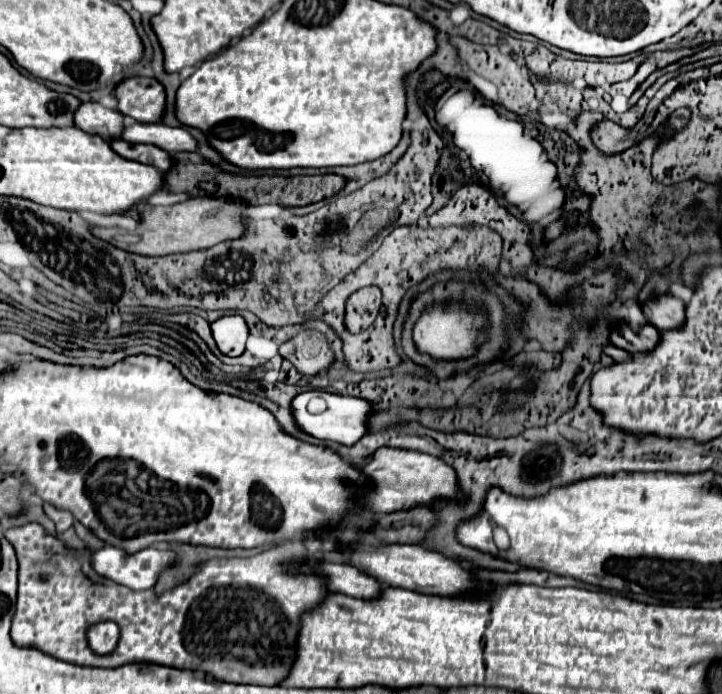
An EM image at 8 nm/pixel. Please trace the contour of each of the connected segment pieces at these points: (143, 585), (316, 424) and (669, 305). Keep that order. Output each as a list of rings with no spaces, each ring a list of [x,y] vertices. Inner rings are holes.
[[[103,546],[93,552],[93,570],[103,574],[121,586],[131,590],[149,590],[157,584],[161,572],[165,572],[177,554],[167,548],[145,548],[137,554],[123,556],[121,550],[113,546]]]
[[[311,390],[311,392],[297,394],[291,400],[291,410],[293,410],[293,418],[297,422],[297,428],[301,432],[305,432],[313,438],[319,438],[319,440],[341,442],[345,446],[355,444],[367,432],[365,422],[371,416],[371,404],[367,400],[339,396],[339,394],[331,394],[325,390]]]
[[[661,294],[651,300],[647,300],[641,306],[647,322],[657,328],[657,330],[671,330],[679,328],[685,320],[685,302],[681,298],[675,298],[671,294]]]

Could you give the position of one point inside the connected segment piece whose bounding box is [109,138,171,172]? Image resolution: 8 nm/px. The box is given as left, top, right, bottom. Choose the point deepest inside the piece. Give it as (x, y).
(143, 153)

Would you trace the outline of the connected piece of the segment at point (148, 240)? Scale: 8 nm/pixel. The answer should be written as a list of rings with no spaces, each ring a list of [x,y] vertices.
[[[189,198],[189,200],[173,204],[173,206],[145,204],[145,208],[141,210],[137,228],[133,232],[123,230],[119,226],[113,226],[113,228],[91,226],[91,234],[99,236],[101,240],[105,240],[121,250],[129,250],[129,252],[141,254],[141,256],[167,256],[167,254],[175,254],[175,252],[205,250],[223,240],[233,240],[243,234],[243,224],[237,222],[237,218],[245,208],[247,206],[243,202],[231,202],[231,200],[223,200],[223,198]]]

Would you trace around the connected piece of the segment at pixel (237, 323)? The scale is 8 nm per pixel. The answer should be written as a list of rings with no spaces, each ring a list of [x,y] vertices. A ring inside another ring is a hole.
[[[239,314],[223,316],[211,324],[213,338],[221,354],[227,356],[241,356],[245,350],[245,340],[249,336],[249,328]]]

